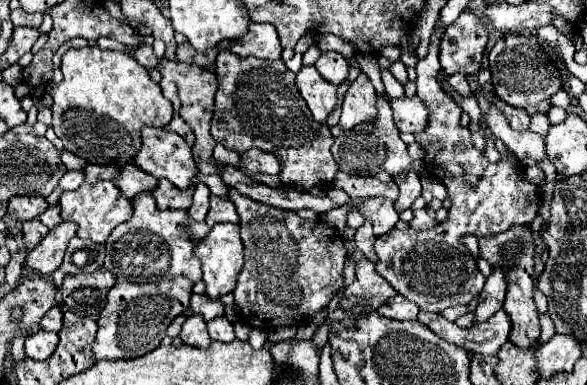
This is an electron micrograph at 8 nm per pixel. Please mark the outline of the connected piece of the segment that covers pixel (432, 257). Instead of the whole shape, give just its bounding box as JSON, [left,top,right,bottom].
[374,34,540,312]

